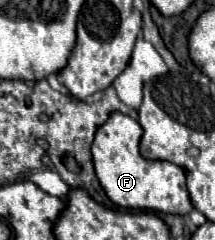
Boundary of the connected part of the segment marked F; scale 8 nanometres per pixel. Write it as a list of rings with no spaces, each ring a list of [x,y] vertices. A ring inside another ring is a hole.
[[[114,112],[106,124],[102,124],[96,132],[92,144],[92,158],[96,176],[106,192],[106,196],[120,208],[132,210],[156,210],[166,214],[190,214],[192,202],[186,190],[186,176],[184,170],[172,162],[162,160],[146,160],[138,152],[138,144],[142,138],[142,126],[138,120]]]

